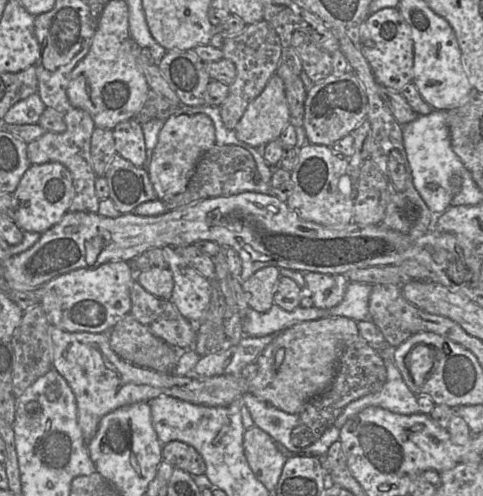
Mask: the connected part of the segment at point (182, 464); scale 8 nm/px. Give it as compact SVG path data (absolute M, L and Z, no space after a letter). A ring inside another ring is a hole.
M173 440L162 446L163 460L172 466L180 468L192 476L202 475L206 472L203 457L192 446Z

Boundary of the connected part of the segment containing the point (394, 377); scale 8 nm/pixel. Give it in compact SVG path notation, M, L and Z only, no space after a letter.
M391 346L377 351L387 369L387 379L381 390L349 403L335 420L334 426L340 428L349 418L369 406L403 415L420 413L417 396L409 389L394 362L394 348Z

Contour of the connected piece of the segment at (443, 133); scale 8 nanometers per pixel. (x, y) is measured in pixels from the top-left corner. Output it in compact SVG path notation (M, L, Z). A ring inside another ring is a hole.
M433 110L428 115L418 116L402 127L402 134L416 190L433 214L443 213L451 207L451 200L462 182L461 177L455 175L467 170L452 149L447 111Z

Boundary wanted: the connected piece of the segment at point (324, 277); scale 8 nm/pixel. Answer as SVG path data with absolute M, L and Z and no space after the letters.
M302 272L306 289L311 291L313 304L318 309L330 309L343 300L348 280L344 275Z

